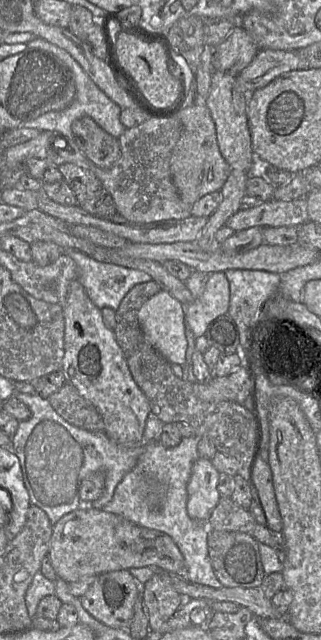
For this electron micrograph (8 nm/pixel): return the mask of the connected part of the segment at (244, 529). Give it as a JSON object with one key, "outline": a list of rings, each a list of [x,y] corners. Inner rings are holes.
{"outline":[[[221,497],[208,519],[209,530],[252,534],[256,521],[249,511],[230,498]]]}

